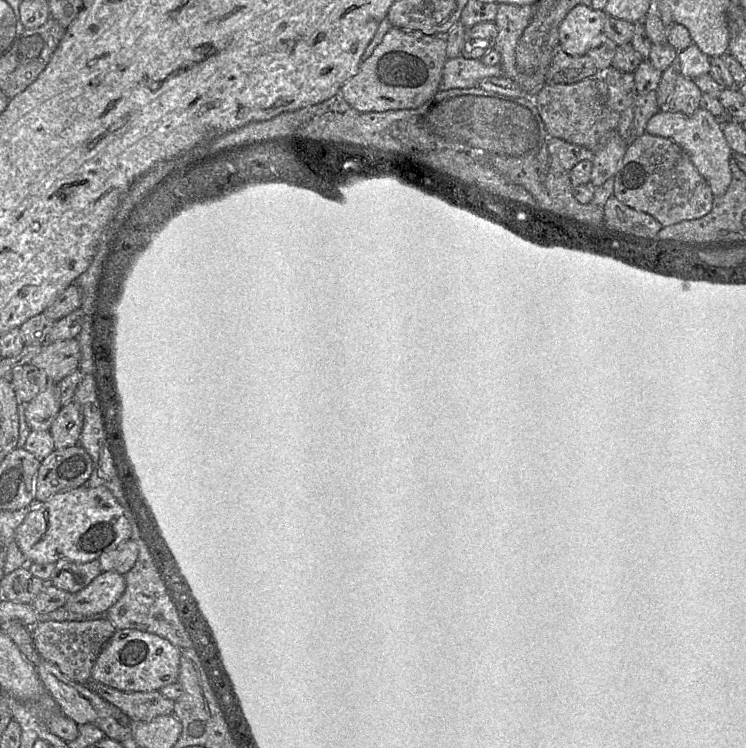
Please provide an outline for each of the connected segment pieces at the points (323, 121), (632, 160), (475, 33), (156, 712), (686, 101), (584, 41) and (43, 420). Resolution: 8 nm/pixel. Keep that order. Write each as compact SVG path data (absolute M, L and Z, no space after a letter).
M479 87L451 88L451 89L446 89L446 90L438 90L430 99L428 99L426 102L424 102L423 104L421 104L420 106L418 106L416 108L387 110L387 111L381 111L381 112L359 112L359 111L353 109L344 100L344 98L340 94L336 93L334 96L324 100L322 102L319 102L317 104L313 104L313 105L310 105L310 106L305 106L305 107L302 107L300 109L296 109L296 110L292 110L292 111L286 111L286 112L283 112L283 113L281 113L281 114L279 114L279 115L277 115L277 116L275 116L275 117L273 117L271 119L268 119L268 120L250 122L250 123L248 123L248 124L246 124L246 125L244 125L242 127L239 127L239 128L234 129L232 131L226 132L226 133L216 137L215 139L211 140L210 142L200 143L200 144L194 146L192 149L190 149L186 153L183 153L182 155L180 155L180 156L178 156L178 157L176 157L174 159L160 161L160 162L154 164L147 171L145 171L142 174L140 174L137 178L135 178L135 180L130 184L130 186L124 192L124 193L128 193L130 195L130 199L132 200L131 207L127 211L126 215L123 218L121 218L120 220L118 220L115 224L114 224L113 217L111 218L111 220L106 225L106 227L104 228L104 230L102 231L102 233L100 235L98 248L96 249L96 253L94 254L94 256L93 256L88 268L84 272L82 272L77 277L77 279L74 281L74 283L76 283L78 285L78 287L80 289L80 292L81 292L81 306L80 306L80 308L83 310L85 315L90 315L92 313L93 307L94 307L94 300L95 300L95 296L96 296L96 291L97 291L98 279L99 279L99 276L100 276L100 270L101 270L102 262L103 262L104 257L105 257L106 252L107 252L107 247L108 247L108 244L110 242L110 239L112 238L113 234L115 233L116 229L121 224L121 222L126 218L126 216L129 214L129 212L135 206L135 204L140 200L140 198L146 192L148 192L155 184L157 184L159 181L161 181L166 175L171 173L172 172L171 169L173 167L175 167L176 165L178 165L178 164L180 164L182 162L186 162L189 159L194 158L194 157L199 156L199 155L203 159L203 158L206 158L208 156L214 155L214 154L216 154L218 152L221 152L221 151L224 151L224 150L238 148L238 147L243 147L243 146L251 145L251 144L254 144L254 143L257 143L257 142L260 142L260 141L273 140L273 139L299 139L299 140L315 141L315 142L322 142L322 143L333 143L333 144L342 145L342 146L359 146L359 147L378 149L378 150L386 151L386 152L401 153L401 154L405 154L407 156L413 157L413 158L415 158L417 160L420 160L422 162L425 162L426 164L428 164L433 169L435 169L435 170L437 170L439 172L442 172L442 173L454 176L454 177L456 177L456 178L458 178L458 179L460 179L460 180L462 180L462 181L464 181L466 183L470 183L470 184L475 184L475 185L481 186L483 188L491 190L491 191L493 191L495 193L498 193L500 195L503 195L505 197L517 199L517 200L529 203L531 205L538 205L536 200L534 199L534 197L523 186L521 186L519 184L516 184L513 181L511 181L506 176L506 174L504 174L500 170L500 164L504 164L505 161L509 160L510 158L519 158L519 157L523 157L524 155L528 155L528 154L530 154L532 152L535 152L534 150L537 150L537 149L541 148L541 146L544 143L546 143L547 149L548 149L548 152L549 152L549 155L550 155L550 158L553 161L553 165L555 167L562 167L562 168L564 168L564 170L568 171L572 166L574 166L580 160L583 160L583 159L590 159L591 160L591 153L592 152L590 150L587 150L587 149L581 147L581 146L574 145L574 144L568 143L568 142L566 142L564 140L561 140L561 139L549 136L547 131L546 131L546 129L545 129L545 126L544 126L541 118L540 118L540 116L539 116L538 112L537 112L536 106L535 106L535 104L532 101L532 98L533 97L528 97L528 96L521 96L521 97L506 96L506 95L502 95L502 94L499 94L499 93L496 93L496 92L493 92L493 91L487 91L487 90L485 90L483 88L479 88Z
M648 133L627 145L612 178L613 195L620 202L651 215L662 225L699 218L714 202L708 183L685 152L671 140Z
M480 22L466 28L460 55L464 58L480 59L484 53L494 47L497 29L494 22Z
M81 684L89 685L103 700L118 708L125 714L132 723L147 722L157 716L173 715L174 701L165 698L159 691L152 692L122 692L101 684Z
M678 73L673 90L665 103L664 109L692 114L699 108L701 95L702 92L692 79Z
M576 5L561 21L558 27L558 45L568 55L585 55L592 41L601 32L607 14L589 6Z
M50 383L26 405L25 416L29 428L48 431L61 407L57 383Z

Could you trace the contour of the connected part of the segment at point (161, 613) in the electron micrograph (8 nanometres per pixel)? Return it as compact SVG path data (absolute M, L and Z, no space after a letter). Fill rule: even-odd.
M130 537L130 539L135 541L138 546L137 560L130 571L124 575L126 582L125 590L118 601L108 609L105 614L106 618L113 625L115 630L136 629L142 632L153 633L168 640L172 645L179 649L191 648L190 640L179 622L177 613L166 594L164 585L158 576L151 556L149 555L144 543L141 539L137 541L133 537Z

